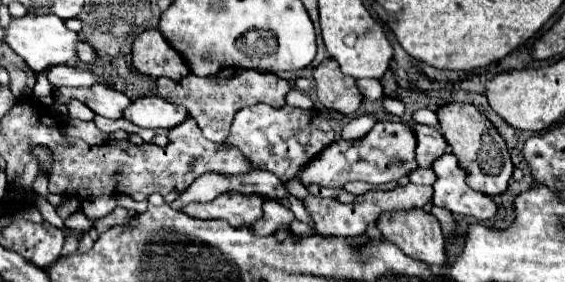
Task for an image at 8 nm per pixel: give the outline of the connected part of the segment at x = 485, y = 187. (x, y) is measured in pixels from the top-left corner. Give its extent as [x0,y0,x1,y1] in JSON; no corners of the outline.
[437,103,513,195]

